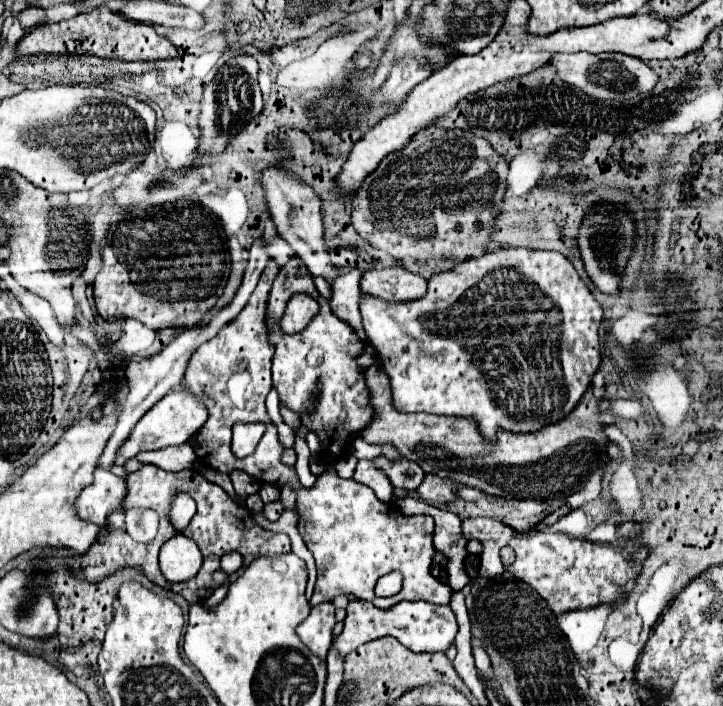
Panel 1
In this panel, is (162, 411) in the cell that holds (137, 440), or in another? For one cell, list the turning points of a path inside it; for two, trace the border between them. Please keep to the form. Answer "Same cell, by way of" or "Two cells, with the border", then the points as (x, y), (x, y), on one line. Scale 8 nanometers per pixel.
Same cell, by way of (138, 437)

